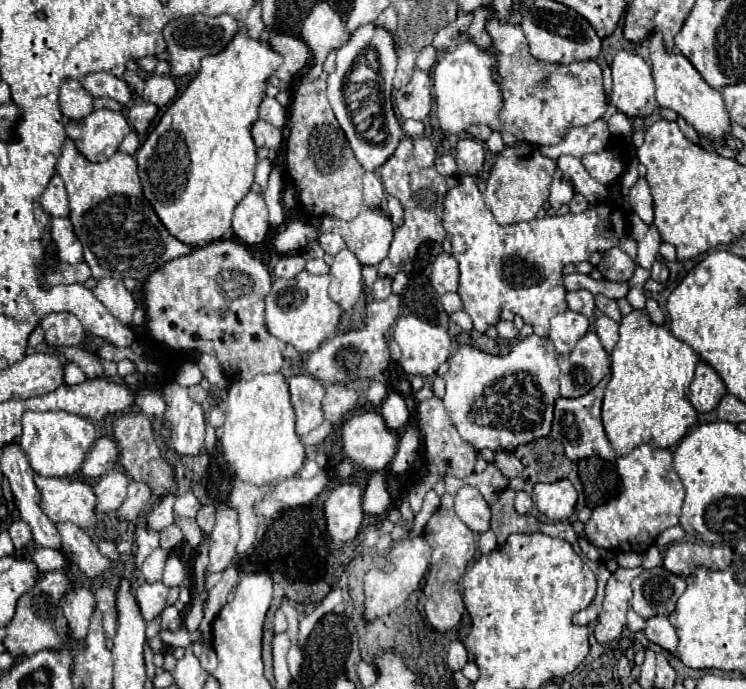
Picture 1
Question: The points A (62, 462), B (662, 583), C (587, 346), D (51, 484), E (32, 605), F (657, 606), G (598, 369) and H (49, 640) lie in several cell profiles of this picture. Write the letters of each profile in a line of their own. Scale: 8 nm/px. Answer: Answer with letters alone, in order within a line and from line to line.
A
B F
C G
D
E H

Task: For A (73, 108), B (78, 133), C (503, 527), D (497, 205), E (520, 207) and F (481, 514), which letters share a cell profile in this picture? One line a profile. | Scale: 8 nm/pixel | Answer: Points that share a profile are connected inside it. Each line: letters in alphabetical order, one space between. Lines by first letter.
A
B
C
D E
F

